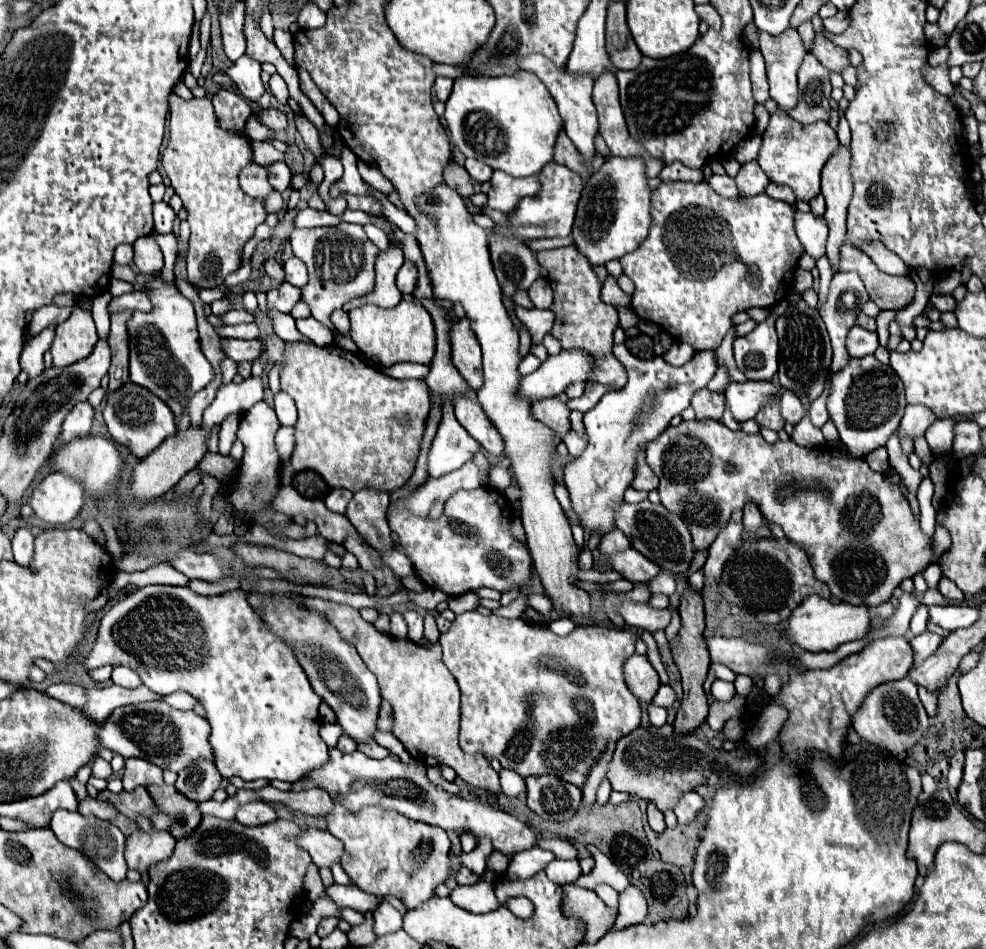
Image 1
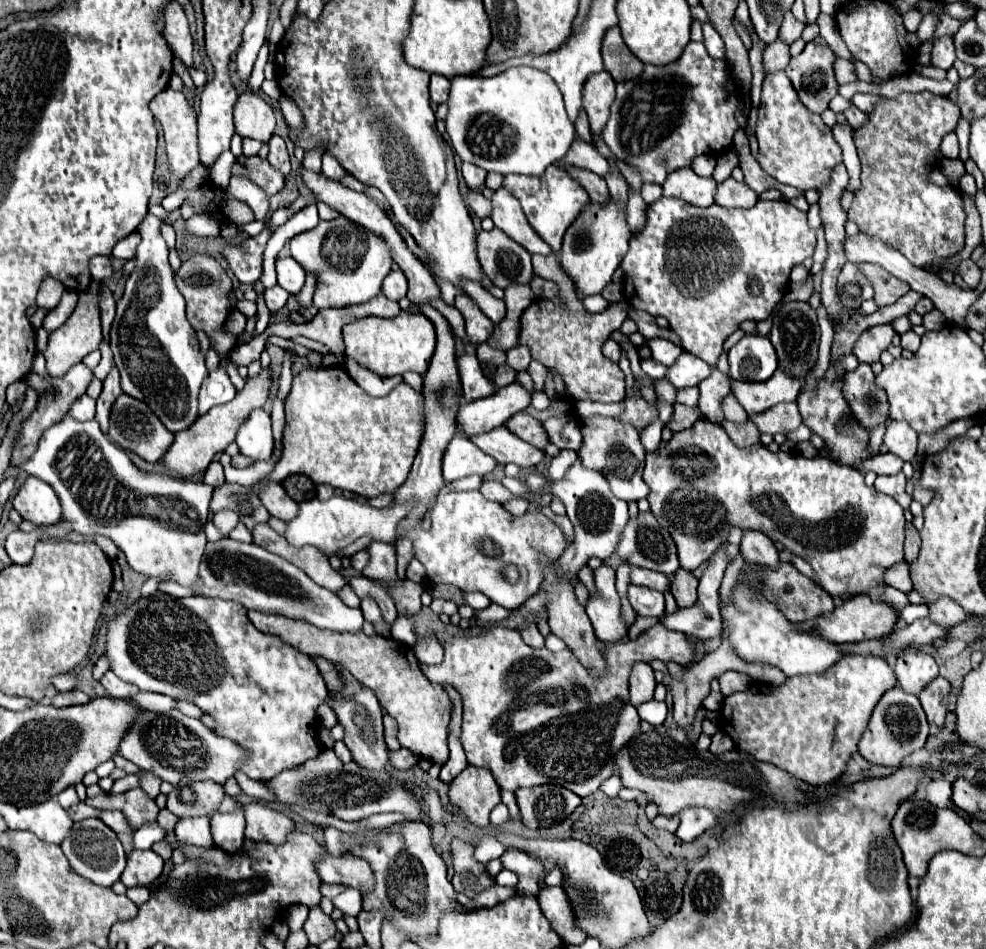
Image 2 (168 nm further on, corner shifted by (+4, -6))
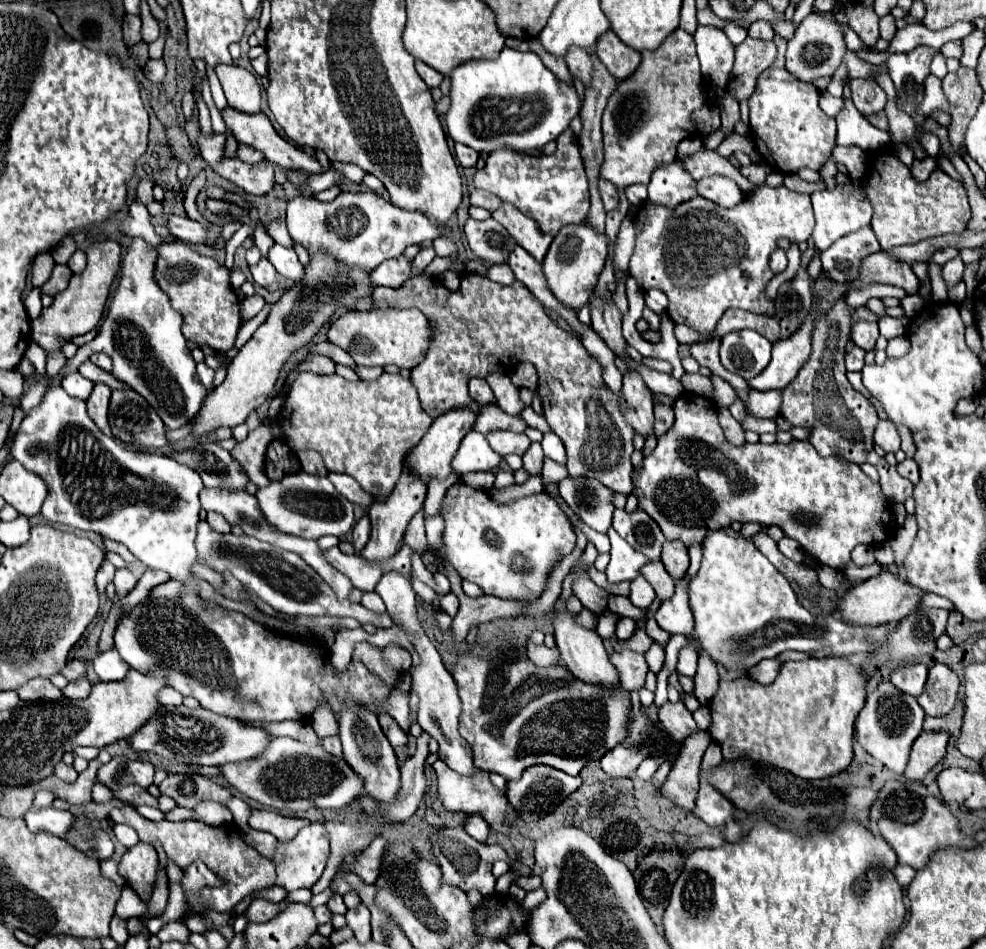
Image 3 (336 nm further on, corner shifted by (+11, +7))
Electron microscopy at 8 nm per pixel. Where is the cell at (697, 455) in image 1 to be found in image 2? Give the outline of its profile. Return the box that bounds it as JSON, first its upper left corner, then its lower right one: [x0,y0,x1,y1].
[643,418,905,596]

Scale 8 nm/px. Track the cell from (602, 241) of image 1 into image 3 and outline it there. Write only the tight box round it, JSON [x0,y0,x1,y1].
[542,221,610,309]

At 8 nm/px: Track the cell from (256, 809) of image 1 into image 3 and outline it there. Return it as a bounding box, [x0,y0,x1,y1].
[248,809,308,841]

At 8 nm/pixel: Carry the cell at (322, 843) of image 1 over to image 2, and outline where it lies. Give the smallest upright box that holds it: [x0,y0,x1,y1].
[317,854,375,894]

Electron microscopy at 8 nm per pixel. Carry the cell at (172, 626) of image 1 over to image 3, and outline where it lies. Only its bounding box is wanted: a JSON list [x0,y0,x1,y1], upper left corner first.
[114,581,390,723]

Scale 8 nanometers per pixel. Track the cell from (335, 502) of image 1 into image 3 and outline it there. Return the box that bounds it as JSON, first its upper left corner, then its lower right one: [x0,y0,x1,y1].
[298,451,328,475]

